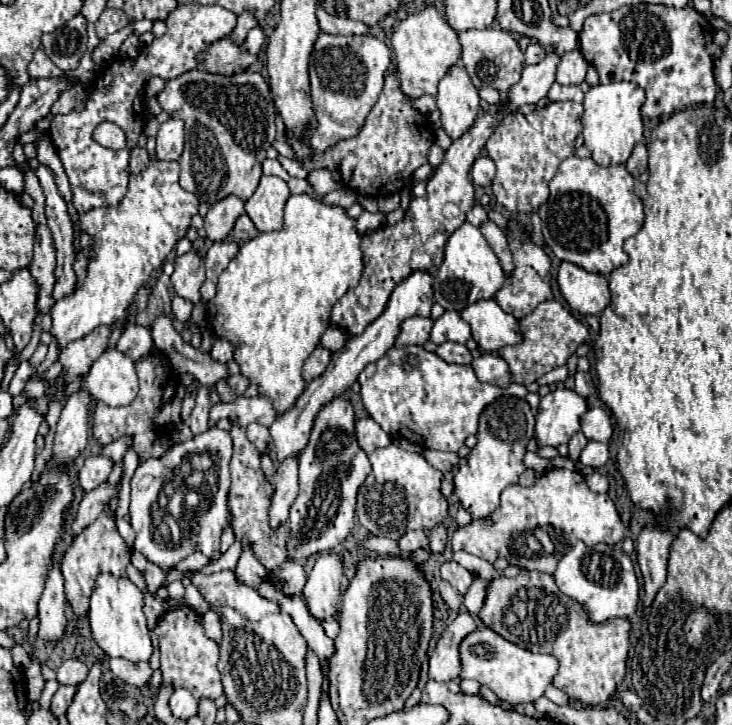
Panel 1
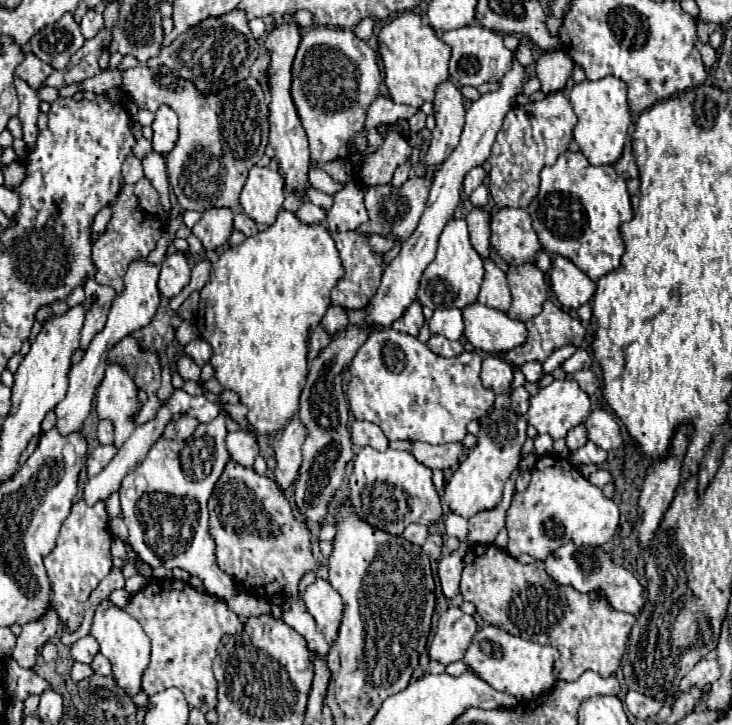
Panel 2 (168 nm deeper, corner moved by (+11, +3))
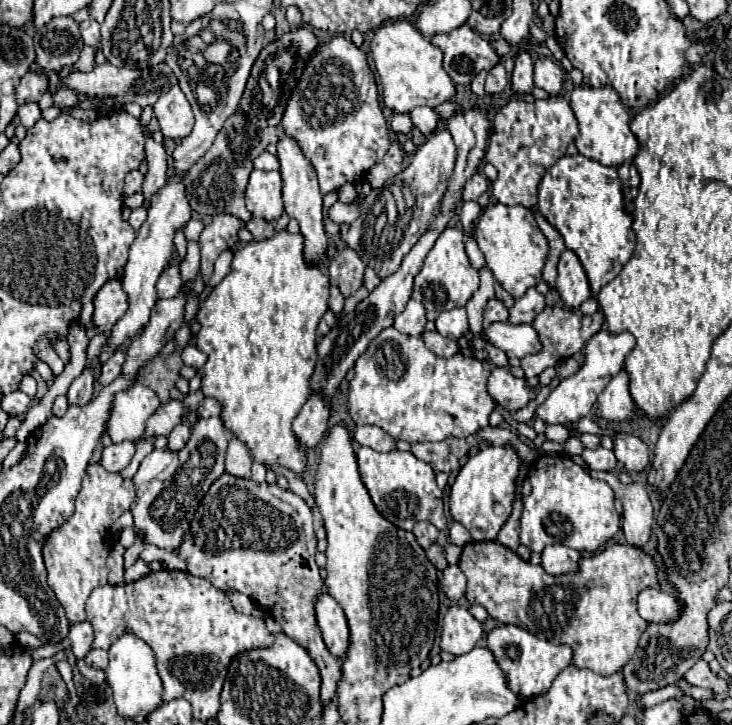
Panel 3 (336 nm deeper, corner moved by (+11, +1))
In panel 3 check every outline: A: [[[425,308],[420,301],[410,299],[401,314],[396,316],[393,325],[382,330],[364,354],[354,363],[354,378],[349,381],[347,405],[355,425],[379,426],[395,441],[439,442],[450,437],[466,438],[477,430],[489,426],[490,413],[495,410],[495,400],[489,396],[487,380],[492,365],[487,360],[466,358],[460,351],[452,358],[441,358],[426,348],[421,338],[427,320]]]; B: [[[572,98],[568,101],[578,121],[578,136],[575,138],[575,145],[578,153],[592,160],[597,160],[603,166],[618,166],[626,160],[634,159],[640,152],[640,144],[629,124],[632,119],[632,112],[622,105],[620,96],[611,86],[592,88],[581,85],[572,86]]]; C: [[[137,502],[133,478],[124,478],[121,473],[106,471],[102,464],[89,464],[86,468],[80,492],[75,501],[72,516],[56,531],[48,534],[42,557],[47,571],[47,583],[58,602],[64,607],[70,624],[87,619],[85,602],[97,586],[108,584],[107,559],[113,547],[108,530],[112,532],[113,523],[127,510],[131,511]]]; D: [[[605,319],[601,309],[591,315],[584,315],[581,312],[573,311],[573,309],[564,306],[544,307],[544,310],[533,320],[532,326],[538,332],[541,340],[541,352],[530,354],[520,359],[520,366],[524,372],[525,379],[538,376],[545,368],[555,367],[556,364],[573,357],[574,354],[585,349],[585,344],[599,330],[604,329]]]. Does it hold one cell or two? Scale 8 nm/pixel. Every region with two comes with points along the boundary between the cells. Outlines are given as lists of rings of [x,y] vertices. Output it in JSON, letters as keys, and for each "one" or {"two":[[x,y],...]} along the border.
{"A":{"two":[[393,324],[398,330],[408,335],[420,337]]},"B":"one","C":"one","D":"one"}

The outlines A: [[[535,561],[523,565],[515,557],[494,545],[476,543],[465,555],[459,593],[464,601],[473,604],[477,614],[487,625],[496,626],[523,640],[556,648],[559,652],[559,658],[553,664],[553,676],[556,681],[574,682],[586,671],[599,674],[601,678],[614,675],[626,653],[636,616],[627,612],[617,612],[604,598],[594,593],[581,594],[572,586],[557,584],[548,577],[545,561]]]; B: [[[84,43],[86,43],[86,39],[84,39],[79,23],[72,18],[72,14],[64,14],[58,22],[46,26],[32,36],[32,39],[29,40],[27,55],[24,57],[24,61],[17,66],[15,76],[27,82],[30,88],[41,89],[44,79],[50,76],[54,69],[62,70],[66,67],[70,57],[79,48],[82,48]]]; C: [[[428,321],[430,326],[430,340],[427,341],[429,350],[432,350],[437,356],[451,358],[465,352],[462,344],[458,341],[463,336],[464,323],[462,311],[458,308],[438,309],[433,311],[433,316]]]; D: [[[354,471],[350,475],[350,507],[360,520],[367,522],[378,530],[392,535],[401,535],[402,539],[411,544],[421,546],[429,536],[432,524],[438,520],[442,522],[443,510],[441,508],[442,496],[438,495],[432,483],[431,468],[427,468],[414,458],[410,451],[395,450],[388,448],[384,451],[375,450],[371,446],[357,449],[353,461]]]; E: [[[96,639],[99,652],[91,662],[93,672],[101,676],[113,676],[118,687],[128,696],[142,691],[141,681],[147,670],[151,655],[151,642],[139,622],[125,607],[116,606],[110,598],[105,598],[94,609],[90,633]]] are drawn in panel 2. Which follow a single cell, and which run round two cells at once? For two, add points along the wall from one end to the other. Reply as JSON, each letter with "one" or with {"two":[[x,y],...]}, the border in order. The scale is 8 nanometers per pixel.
{"A":"one","B":{"two":[[27,50],[30,50],[41,61],[45,61],[55,68]]},"C":{"two":[[432,335],[437,333],[457,341]]},"D":{"two":[[431,528],[421,523],[412,522],[401,534]]},"E":{"two":[[99,650],[108,660],[113,675]]}}

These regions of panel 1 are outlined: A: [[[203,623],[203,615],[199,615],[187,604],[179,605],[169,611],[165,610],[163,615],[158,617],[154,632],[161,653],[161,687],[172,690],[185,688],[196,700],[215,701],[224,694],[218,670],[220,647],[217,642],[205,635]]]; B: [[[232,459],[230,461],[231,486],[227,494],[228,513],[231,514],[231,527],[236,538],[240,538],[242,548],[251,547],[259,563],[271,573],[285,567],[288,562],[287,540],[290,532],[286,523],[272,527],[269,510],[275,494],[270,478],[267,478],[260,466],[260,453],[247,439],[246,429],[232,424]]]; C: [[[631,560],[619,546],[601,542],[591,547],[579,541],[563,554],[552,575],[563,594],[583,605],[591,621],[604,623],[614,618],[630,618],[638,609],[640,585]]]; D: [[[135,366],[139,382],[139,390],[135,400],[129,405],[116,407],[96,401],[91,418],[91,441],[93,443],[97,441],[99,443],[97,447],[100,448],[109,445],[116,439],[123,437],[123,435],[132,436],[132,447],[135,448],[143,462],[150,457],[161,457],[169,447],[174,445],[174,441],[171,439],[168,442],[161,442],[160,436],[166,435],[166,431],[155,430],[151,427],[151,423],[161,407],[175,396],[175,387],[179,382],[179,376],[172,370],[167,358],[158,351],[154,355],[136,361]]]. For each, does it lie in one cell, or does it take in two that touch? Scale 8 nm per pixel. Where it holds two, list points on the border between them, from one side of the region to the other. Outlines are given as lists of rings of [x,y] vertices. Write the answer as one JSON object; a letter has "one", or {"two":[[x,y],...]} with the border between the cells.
{"A":"one","B":"one","C":"one","D":"one"}

